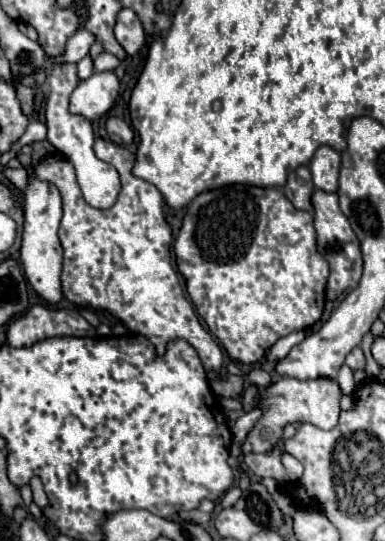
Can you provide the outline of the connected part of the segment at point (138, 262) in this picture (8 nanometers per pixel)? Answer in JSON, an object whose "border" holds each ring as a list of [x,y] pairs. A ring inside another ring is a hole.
{"border":[[[97,138],[95,154],[111,162],[121,176],[119,198],[107,210],[97,210],[83,200],[75,170],[67,158],[53,154],[35,168],[37,178],[53,182],[63,198],[63,218],[59,226],[59,240],[63,246],[63,296],[77,306],[109,310],[129,332],[149,338],[157,354],[165,352],[169,340],[187,340],[197,350],[207,374],[215,376],[223,364],[223,352],[219,342],[197,320],[171,266],[169,250],[173,232],[163,214],[163,196],[149,182],[133,176],[135,154],[127,148]]]}

